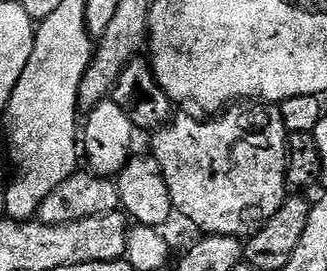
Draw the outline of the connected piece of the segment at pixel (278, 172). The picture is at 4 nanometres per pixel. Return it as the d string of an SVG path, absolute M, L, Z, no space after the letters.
M234 103L216 119L196 121L193 117L174 116L168 125L152 134L151 155L159 163L171 203L191 224L205 235L248 239L260 231L283 207L287 196L285 184L285 147L287 134L283 115L273 103Z

